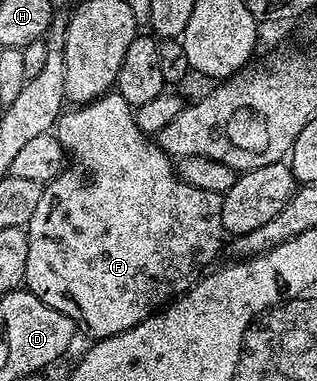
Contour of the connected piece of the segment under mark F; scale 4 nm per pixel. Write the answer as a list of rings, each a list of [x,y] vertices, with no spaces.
[[[109,91],[98,100],[88,102],[87,105],[65,108],[56,121],[54,136],[60,140],[65,154],[70,158],[70,164],[53,181],[44,185],[42,199],[38,199],[38,207],[34,207],[34,215],[26,227],[28,250],[23,288],[38,299],[42,299],[46,307],[54,307],[54,311],[62,311],[62,315],[75,321],[83,332],[85,329],[90,335],[89,338],[113,337],[122,331],[130,331],[130,327],[142,323],[161,307],[167,306],[173,299],[187,293],[201,274],[213,264],[211,261],[220,253],[220,244],[226,241],[222,227],[222,196],[214,191],[198,191],[198,187],[190,187],[182,180],[176,173],[173,158],[162,152],[155,140],[136,126],[134,106],[126,103],[126,99],[122,99],[122,95],[115,91]]]

